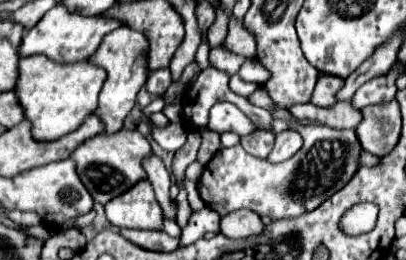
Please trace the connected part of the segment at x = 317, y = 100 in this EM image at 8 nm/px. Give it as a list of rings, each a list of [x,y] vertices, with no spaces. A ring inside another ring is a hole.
[[[318,73],[318,83],[314,87],[312,103],[320,107],[328,107],[336,103],[336,91],[344,85],[342,77],[326,77],[326,73]]]

